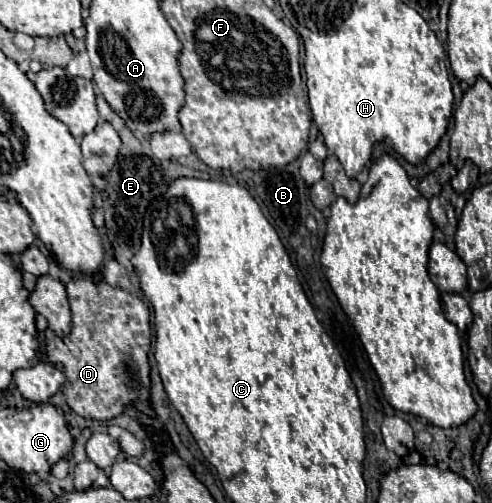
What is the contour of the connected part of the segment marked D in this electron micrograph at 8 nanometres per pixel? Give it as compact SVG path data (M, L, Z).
M81 277L75 281L67 283L67 293L69 293L69 303L71 303L71 315L73 315L73 325L71 333L67 339L59 339L53 333L47 335L47 357L49 361L65 373L67 385L63 385L63 393L67 397L69 407L79 413L81 417L87 419L97 419L97 421L107 421L117 417L123 407L131 401L135 401L135 407L147 415L151 413L149 407L149 345L151 345L151 323L149 323L149 307L135 295L111 287L105 281L93 283L89 277Z

